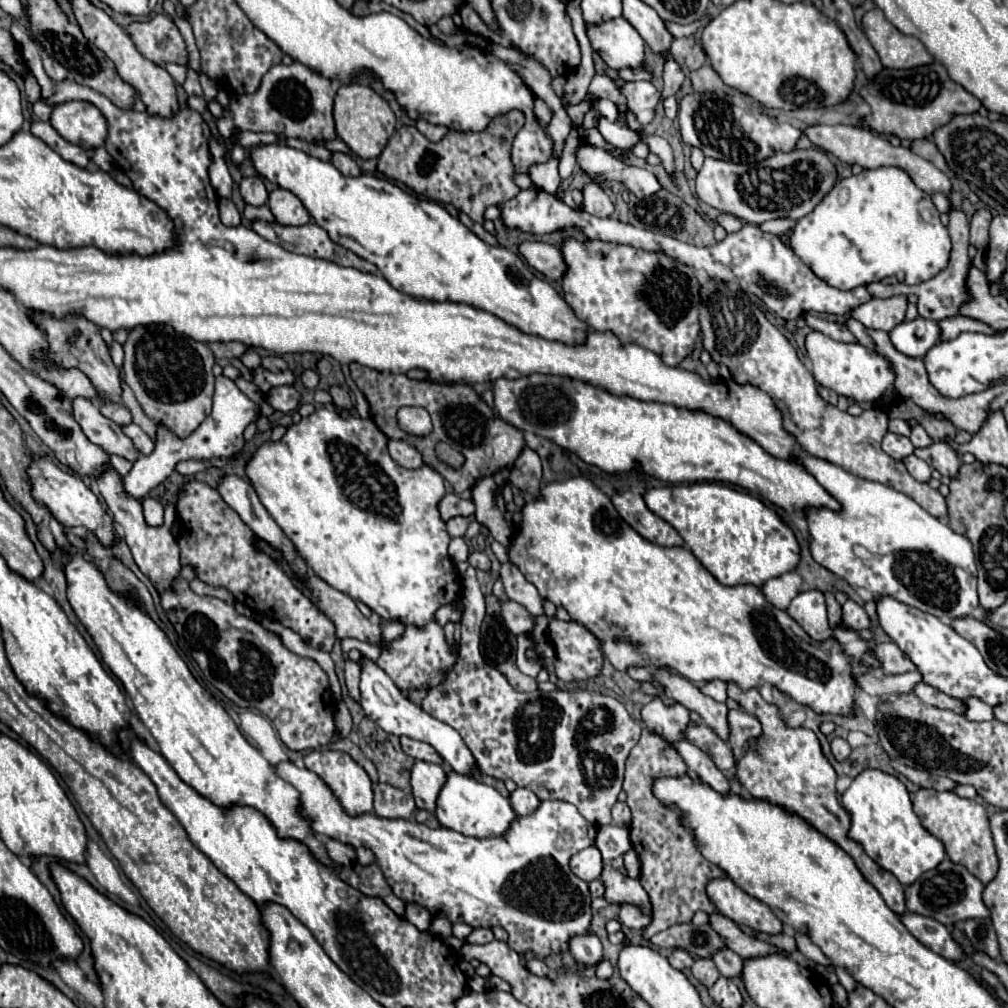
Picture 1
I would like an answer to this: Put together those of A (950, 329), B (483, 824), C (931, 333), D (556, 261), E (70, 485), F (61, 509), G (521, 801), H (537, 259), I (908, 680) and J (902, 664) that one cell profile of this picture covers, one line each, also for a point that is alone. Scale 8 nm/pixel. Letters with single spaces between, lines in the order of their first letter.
A
B
C
D H
E F
G
I
J

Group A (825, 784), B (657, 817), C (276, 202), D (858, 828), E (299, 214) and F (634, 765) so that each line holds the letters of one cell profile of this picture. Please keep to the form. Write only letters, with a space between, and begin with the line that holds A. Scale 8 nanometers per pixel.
A
B F
C E
D

